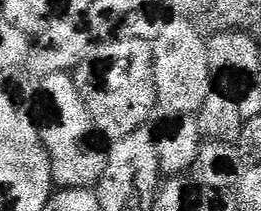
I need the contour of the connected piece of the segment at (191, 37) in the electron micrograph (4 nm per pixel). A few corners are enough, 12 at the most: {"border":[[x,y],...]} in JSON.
{"border":[[181,16],[153,45],[157,108],[196,116],[215,90],[202,29]]}

